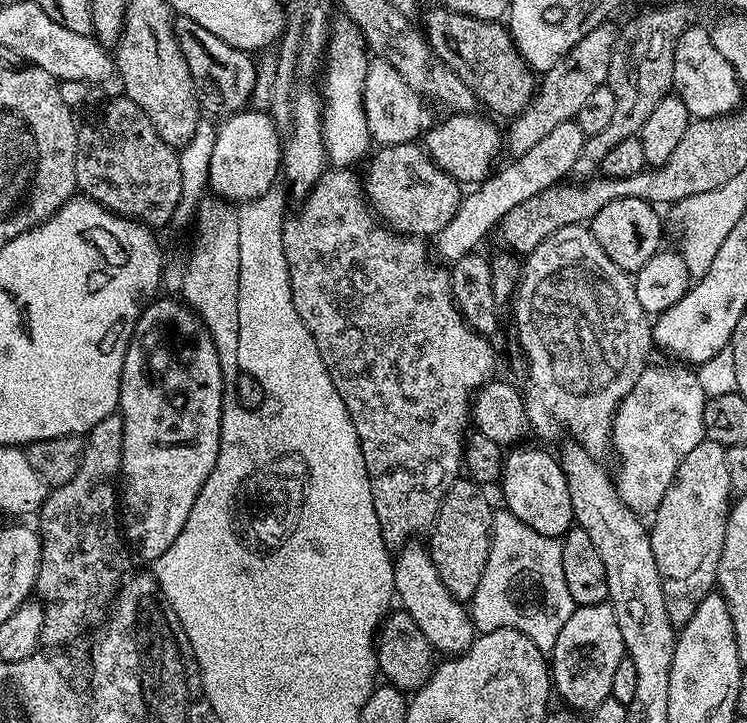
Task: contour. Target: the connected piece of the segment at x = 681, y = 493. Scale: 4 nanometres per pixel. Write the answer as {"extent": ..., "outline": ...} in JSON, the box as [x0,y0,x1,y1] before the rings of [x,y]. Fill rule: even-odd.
{"extent":[650,439,730,630],"outline":[[[704,439],[694,446],[694,450],[682,458],[650,520],[654,562],[658,562],[666,614],[677,630],[694,618],[694,610],[698,610],[701,602],[717,587],[716,575],[730,511],[730,477],[724,450],[713,440]]]}

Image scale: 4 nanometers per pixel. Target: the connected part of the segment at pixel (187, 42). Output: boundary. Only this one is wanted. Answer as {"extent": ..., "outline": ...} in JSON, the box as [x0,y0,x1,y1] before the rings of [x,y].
{"extent":[174,15,256,118],"outline":[[[177,15],[174,27],[182,58],[186,58],[186,66],[190,66],[190,78],[196,87],[201,109],[212,118],[227,118],[241,111],[252,99],[256,85],[256,60],[248,57],[242,49],[235,48],[230,41],[223,40],[218,33],[211,32],[207,23]]]}

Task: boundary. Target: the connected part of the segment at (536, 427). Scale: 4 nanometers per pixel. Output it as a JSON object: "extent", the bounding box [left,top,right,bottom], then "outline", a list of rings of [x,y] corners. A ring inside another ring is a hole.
{"extent":[510,224,654,457],"outline":[[[584,224],[562,226],[557,232],[550,234],[550,238],[543,240],[534,251],[527,253],[520,273],[520,285],[516,288],[516,295],[510,301],[510,307],[512,307],[512,320],[516,323],[516,340],[520,343],[521,350],[524,351],[525,362],[528,363],[529,388],[524,388],[522,393],[531,431],[535,434],[537,432],[544,440],[552,440],[565,428],[572,435],[569,437],[575,443],[582,445],[591,456],[603,457],[603,452],[607,453],[610,448],[612,419],[616,417],[616,408],[624,401],[626,394],[630,394],[630,390],[634,390],[634,382],[638,382],[638,378],[650,363],[648,355],[654,352],[652,342],[653,321],[650,319],[649,313],[644,312],[638,302],[633,277],[629,273],[623,272],[614,262],[610,262],[606,250],[602,250],[602,246],[598,246],[591,227]]]}

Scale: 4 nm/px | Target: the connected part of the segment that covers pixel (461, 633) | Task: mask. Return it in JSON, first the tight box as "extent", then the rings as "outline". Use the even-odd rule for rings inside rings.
{"extent":[390,546,478,654],"outline":[[[405,546],[399,549],[397,558],[390,568],[390,584],[394,589],[394,596],[400,599],[399,607],[418,622],[418,630],[426,634],[426,638],[432,643],[433,649],[440,654],[459,654],[471,646],[472,641],[476,639],[478,633],[476,625],[472,623],[472,617],[469,609],[461,601],[456,600],[446,586],[442,586],[442,578],[438,578],[438,570],[432,564],[432,557],[429,556],[427,547],[412,548],[416,546]]]}

